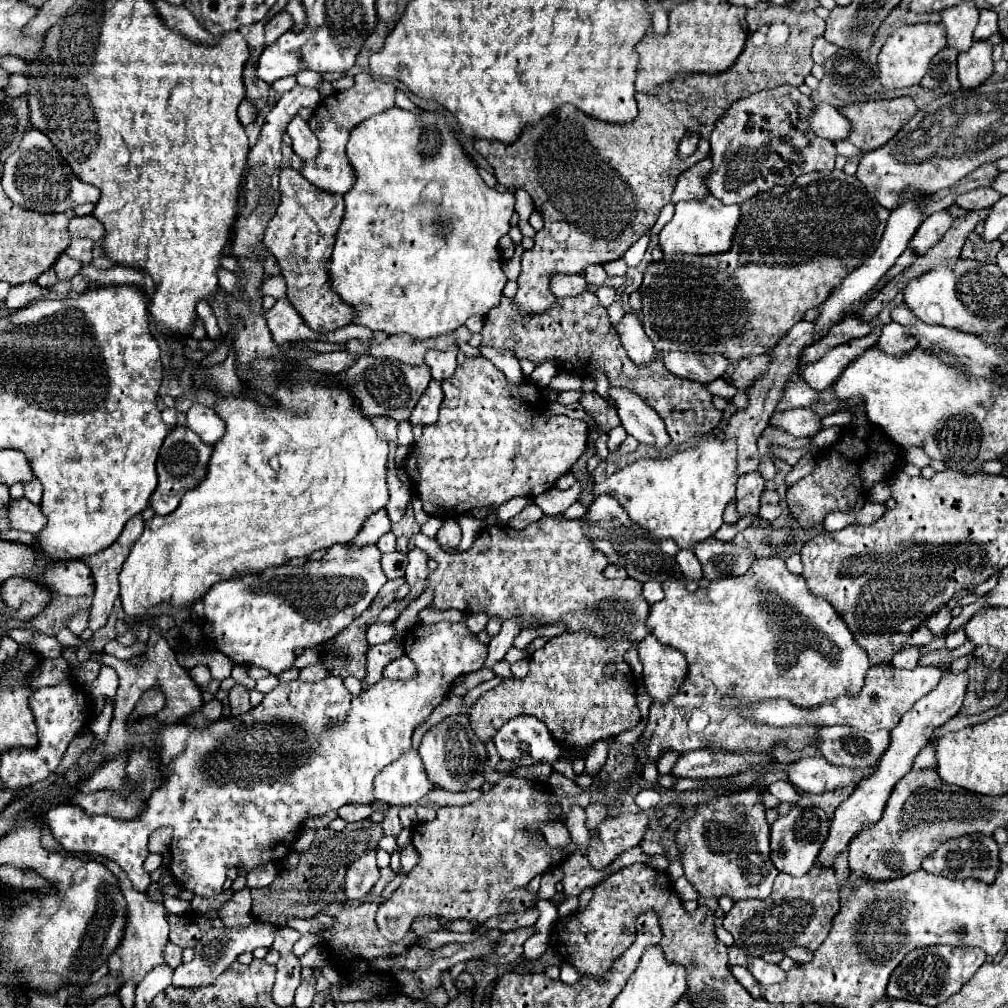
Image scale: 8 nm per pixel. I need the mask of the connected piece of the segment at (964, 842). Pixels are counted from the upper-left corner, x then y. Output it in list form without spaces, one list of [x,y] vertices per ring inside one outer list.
[[[974,834],[974,836],[962,836],[944,842],[932,856],[926,856],[922,862],[922,868],[930,874],[940,874],[946,878],[974,878],[980,882],[994,882],[994,876],[1000,868],[1000,858],[998,858],[998,844],[994,842],[992,836],[984,834]]]

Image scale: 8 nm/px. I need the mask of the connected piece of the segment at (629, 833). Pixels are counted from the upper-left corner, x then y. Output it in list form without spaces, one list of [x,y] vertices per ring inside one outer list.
[[[646,812],[620,814],[618,818],[606,818],[598,832],[590,838],[588,860],[594,868],[606,868],[616,856],[638,846],[648,830]]]

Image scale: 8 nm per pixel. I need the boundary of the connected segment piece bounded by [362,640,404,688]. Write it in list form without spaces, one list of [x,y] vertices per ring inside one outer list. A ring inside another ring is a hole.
[[[390,640],[390,642],[384,642],[384,644],[370,646],[368,654],[366,654],[366,658],[368,658],[366,660],[366,678],[362,680],[362,688],[376,684],[382,678],[382,670],[386,668],[386,664],[400,658],[402,654],[404,654],[402,640]]]

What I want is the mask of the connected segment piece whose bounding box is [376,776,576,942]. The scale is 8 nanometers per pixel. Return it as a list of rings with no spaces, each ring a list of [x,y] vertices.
[[[506,776],[480,800],[466,806],[444,806],[432,822],[416,824],[412,844],[420,860],[392,898],[380,904],[376,924],[382,936],[390,942],[402,940],[420,916],[468,920],[472,928],[478,928],[492,916],[532,908],[536,894],[526,890],[530,880],[576,852],[576,844],[566,850],[530,844],[540,824],[554,820],[548,800],[550,792],[542,782]]]

